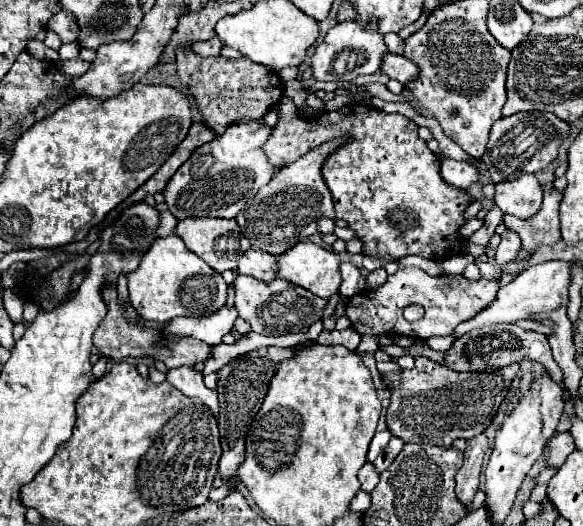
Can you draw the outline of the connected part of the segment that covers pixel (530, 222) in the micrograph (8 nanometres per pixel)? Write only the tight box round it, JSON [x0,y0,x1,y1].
[502,187,562,255]

